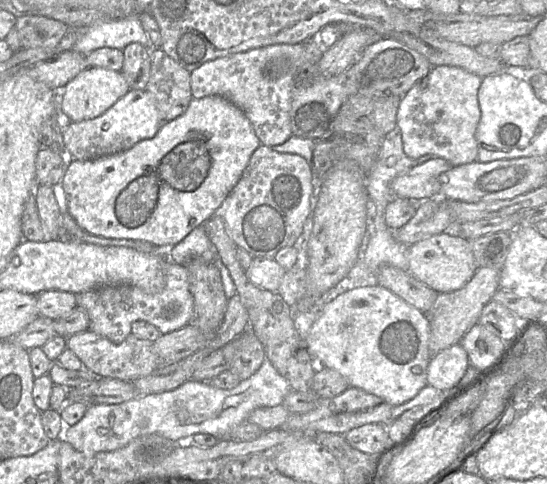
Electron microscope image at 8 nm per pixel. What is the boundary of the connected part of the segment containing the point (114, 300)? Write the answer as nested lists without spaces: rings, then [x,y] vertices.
[[[172,261],[164,262],[165,286],[155,294],[129,285],[100,286],[76,295],[77,307],[84,309],[89,317],[89,330],[120,344],[131,334],[131,326],[136,321],[146,321],[154,325],[162,335],[187,326],[193,316],[194,299],[190,291],[187,268]]]

